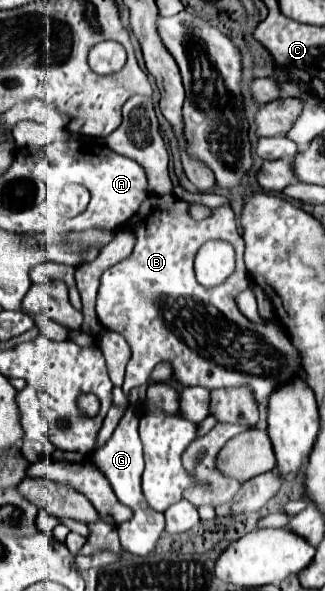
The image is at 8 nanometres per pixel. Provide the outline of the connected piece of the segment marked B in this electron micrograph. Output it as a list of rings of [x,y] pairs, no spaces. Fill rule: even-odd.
[[[166,195],[166,199],[152,199],[152,201],[148,199],[146,203],[142,203],[142,207],[126,225],[130,225],[130,229],[138,233],[138,243],[134,245],[134,251],[128,259],[116,263],[102,275],[96,301],[96,313],[102,325],[110,331],[122,333],[132,349],[132,357],[126,367],[126,379],[122,385],[126,397],[130,395],[132,387],[140,387],[150,381],[150,373],[160,361],[170,361],[174,365],[174,377],[188,387],[200,385],[206,389],[220,389],[220,387],[246,385],[256,397],[256,401],[268,401],[276,389],[292,383],[294,379],[304,377],[302,357],[298,349],[290,343],[288,335],[280,331],[272,321],[252,323],[250,319],[244,317],[244,313],[236,305],[238,293],[242,293],[250,285],[248,283],[250,275],[244,265],[246,245],[242,235],[238,235],[236,217],[230,207],[218,207],[212,211],[210,219],[194,221],[188,215],[188,207],[182,199]],[[208,239],[228,241],[236,249],[236,271],[228,277],[226,283],[212,289],[202,287],[196,281],[192,269],[196,251]]]

